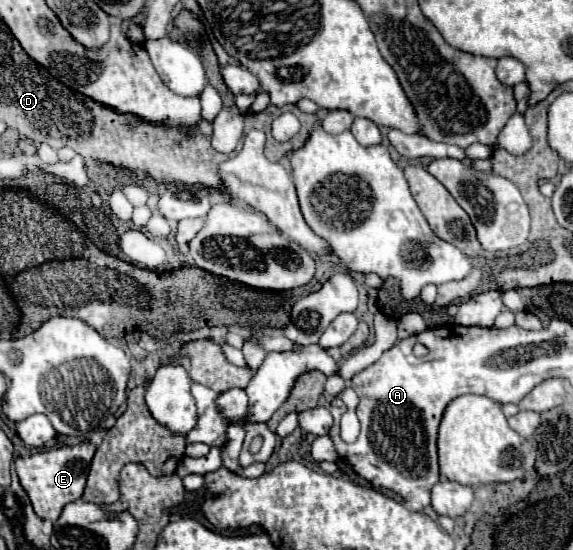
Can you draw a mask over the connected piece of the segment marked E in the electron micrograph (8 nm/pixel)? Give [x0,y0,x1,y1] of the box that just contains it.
[16,442,96,522]

